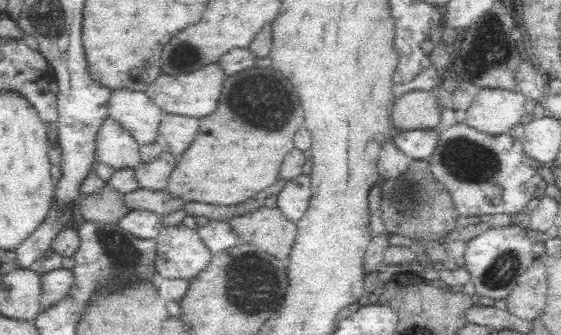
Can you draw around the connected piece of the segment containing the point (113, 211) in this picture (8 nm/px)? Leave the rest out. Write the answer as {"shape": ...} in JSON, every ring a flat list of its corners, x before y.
{"shape":[[104,184,97,192,83,194,74,202,85,220,118,223,131,210,124,201,124,195,112,185]]}

